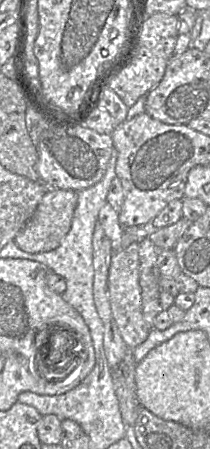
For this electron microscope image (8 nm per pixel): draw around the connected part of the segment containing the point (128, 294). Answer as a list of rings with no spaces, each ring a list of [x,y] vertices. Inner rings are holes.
[[[133,242],[128,248],[113,253],[108,274],[109,302],[113,318],[122,338],[130,348],[143,343],[153,329],[145,322],[142,315],[139,265],[139,242]]]

